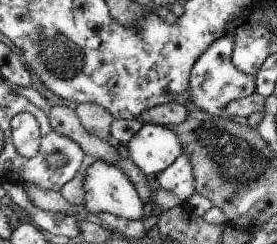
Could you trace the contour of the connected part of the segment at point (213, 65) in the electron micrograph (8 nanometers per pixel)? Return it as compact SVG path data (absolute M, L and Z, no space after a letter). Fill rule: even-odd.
M228 34L214 40L195 62L190 78L191 99L194 100L195 108L206 111L209 116L222 117L226 115L228 104L246 98L255 92L258 78L241 71L232 62L231 54L234 52L235 39Z

